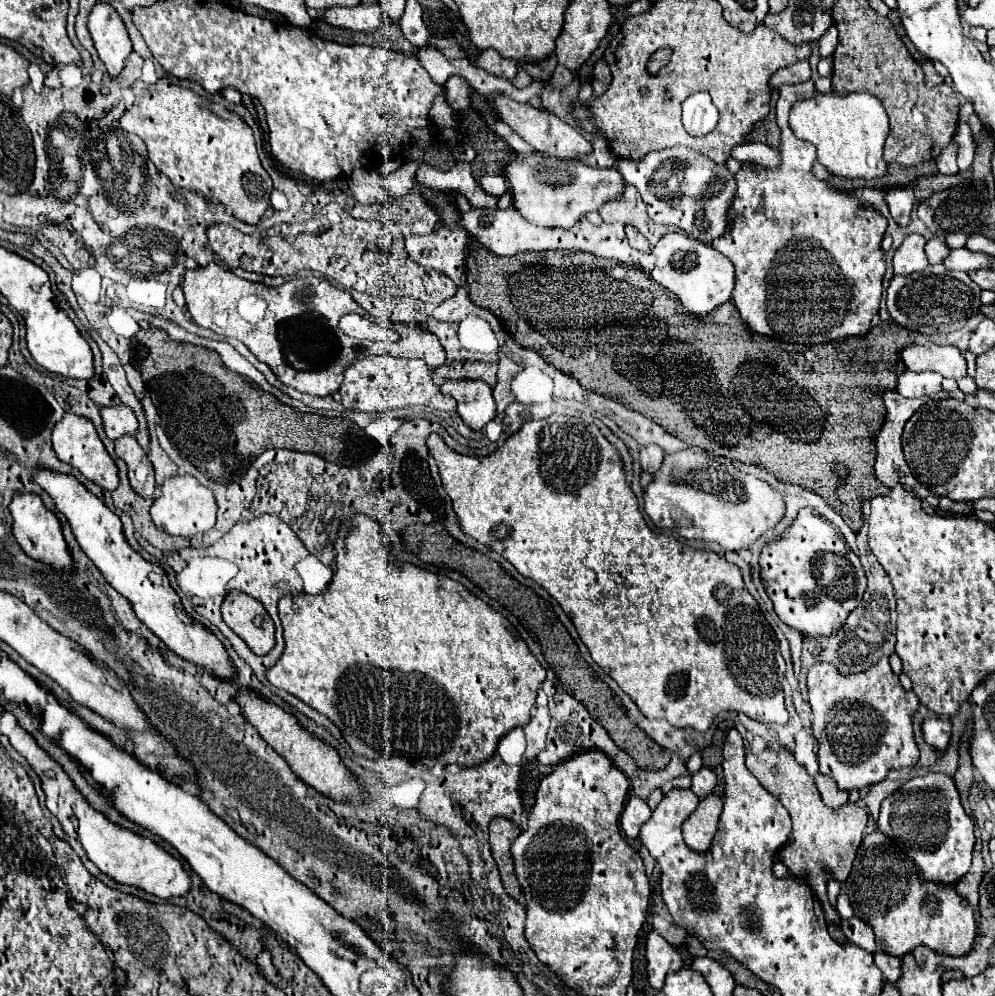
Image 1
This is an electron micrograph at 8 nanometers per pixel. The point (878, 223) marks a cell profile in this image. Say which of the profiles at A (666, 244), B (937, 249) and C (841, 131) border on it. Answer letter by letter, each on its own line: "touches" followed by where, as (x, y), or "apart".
A: touches (731, 264)
B: apart
C: touches (793, 131)

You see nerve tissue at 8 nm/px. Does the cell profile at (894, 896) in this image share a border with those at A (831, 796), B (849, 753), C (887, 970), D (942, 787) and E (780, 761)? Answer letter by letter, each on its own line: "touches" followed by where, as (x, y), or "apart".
A: apart
B: apart
C: touches (888, 952)
D: touches (923, 877)
E: touches (853, 860)

